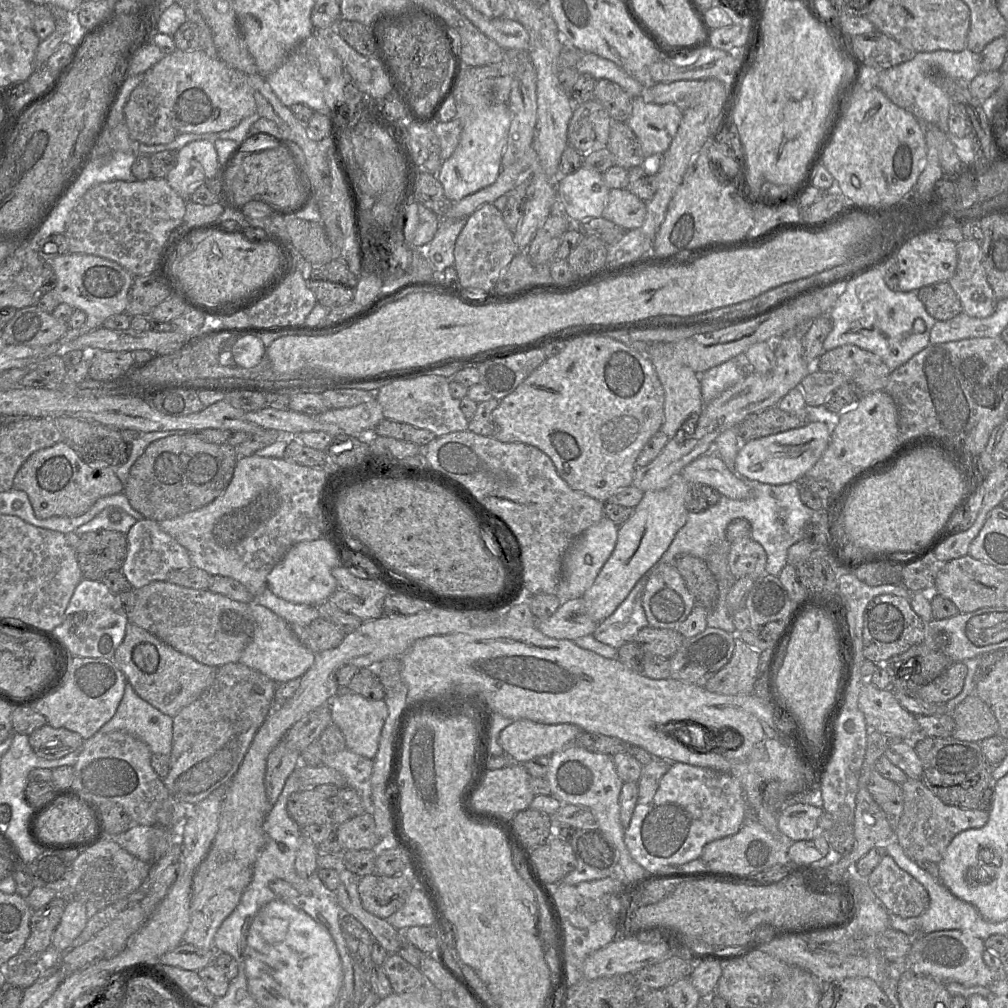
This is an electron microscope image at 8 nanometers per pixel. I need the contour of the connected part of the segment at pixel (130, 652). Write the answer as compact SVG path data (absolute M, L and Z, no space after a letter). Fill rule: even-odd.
M131 622L112 661L140 698L172 718L213 683L217 672L216 667L195 661Z

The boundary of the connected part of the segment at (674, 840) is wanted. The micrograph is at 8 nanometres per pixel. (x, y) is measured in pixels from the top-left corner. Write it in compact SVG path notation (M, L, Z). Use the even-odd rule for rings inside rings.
M676 762L671 765L670 769L662 777L659 788L656 791L653 799L646 804L638 803L636 805L632 818L630 820L630 823L624 832L625 844L632 858L637 863L639 863L646 871L653 872L653 871L658 871L659 869L665 866L682 865L689 861L700 858L702 855L704 846L708 844L709 842L736 834L741 828L741 826L743 825L747 817L747 810L748 809L747 809L747 803L744 796L744 789L741 783L739 782L739 780L737 780L736 778L734 778L733 776L729 774L722 773L710 768L692 766L689 764Z

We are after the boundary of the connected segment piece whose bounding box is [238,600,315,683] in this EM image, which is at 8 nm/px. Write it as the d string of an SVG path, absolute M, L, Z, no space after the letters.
M257 602L248 603L253 617L254 631L238 662L260 671L276 683L301 678L313 665L315 653L308 649L284 619Z

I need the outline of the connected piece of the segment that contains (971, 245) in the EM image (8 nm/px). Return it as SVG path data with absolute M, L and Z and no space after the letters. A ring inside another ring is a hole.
M975 240L957 244L958 262L948 283L958 295L962 311L976 318L992 315L998 302L981 261L981 247Z

